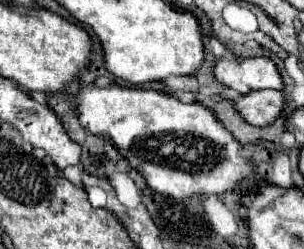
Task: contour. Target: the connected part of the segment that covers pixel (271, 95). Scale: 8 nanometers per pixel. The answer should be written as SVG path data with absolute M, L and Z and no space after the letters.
M261 89L233 99L235 111L251 125L265 127L269 125L285 107L285 95L273 89Z

